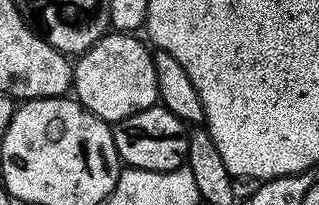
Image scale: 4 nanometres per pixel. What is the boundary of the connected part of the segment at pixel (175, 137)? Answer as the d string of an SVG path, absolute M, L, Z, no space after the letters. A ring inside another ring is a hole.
M159 103L146 107L112 125L114 147L125 166L142 171L165 173L181 168L188 159L189 126Z

